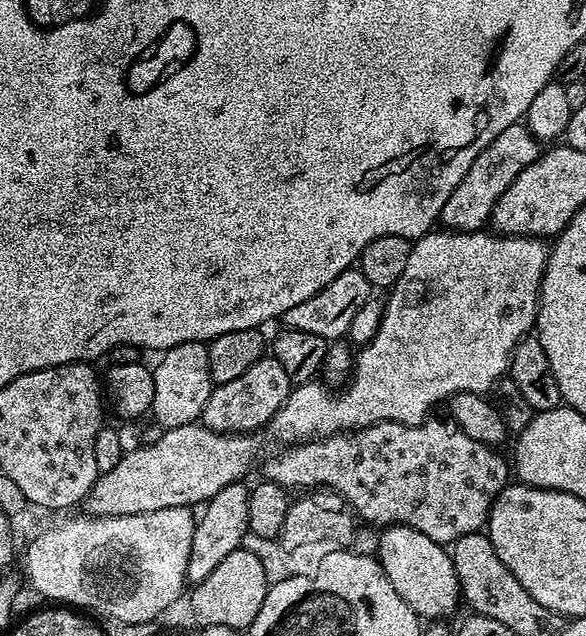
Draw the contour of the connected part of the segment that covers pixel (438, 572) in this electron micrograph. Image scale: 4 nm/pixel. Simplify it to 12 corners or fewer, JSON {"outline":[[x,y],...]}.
{"outline":[[407,526],[378,535],[376,557],[419,619],[460,606],[451,551]]}

